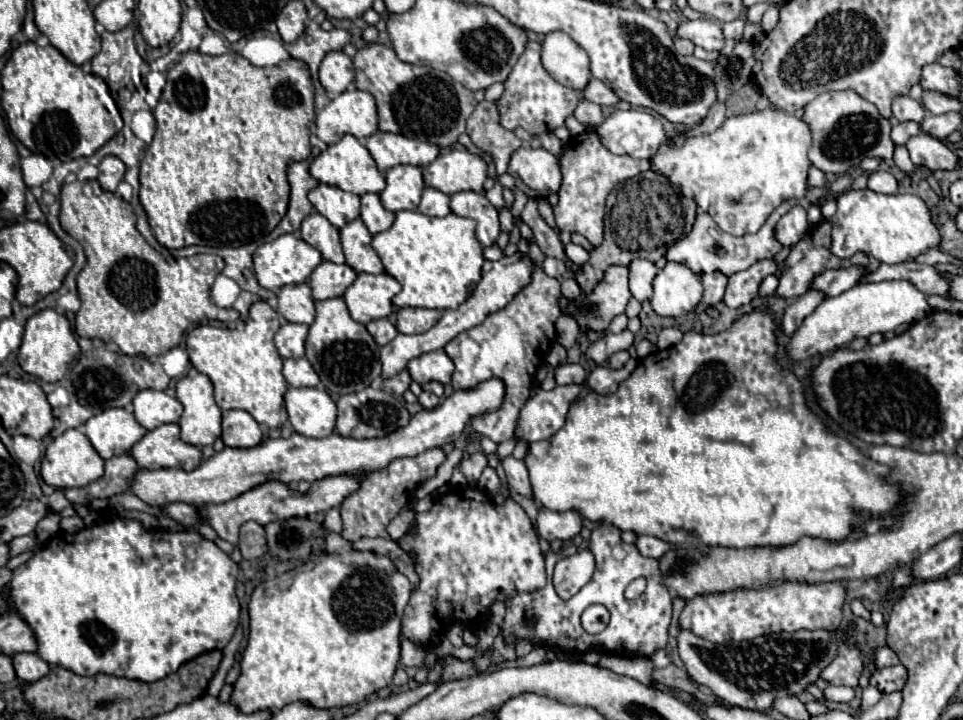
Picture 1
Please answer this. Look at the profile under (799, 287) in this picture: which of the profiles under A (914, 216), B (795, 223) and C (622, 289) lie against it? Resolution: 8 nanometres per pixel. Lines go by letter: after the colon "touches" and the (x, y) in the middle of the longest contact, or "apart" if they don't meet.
A: touches (841, 257)
B: touches (802, 238)
C: apart

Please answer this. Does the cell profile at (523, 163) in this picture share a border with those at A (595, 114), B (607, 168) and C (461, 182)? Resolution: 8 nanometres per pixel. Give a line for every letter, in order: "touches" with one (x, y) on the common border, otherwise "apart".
A: apart
B: touches (561, 174)
C: apart

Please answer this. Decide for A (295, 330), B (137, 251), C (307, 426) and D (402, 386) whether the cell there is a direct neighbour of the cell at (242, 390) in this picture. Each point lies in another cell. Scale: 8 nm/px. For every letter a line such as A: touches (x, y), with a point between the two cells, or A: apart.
A: touches (275, 345)
B: touches (192, 326)
C: touches (285, 405)
D: apart

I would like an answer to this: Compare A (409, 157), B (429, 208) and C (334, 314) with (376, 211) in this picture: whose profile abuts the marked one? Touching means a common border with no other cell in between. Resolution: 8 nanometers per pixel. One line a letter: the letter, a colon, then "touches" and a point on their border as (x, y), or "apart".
A: apart
B: apart
C: apart

